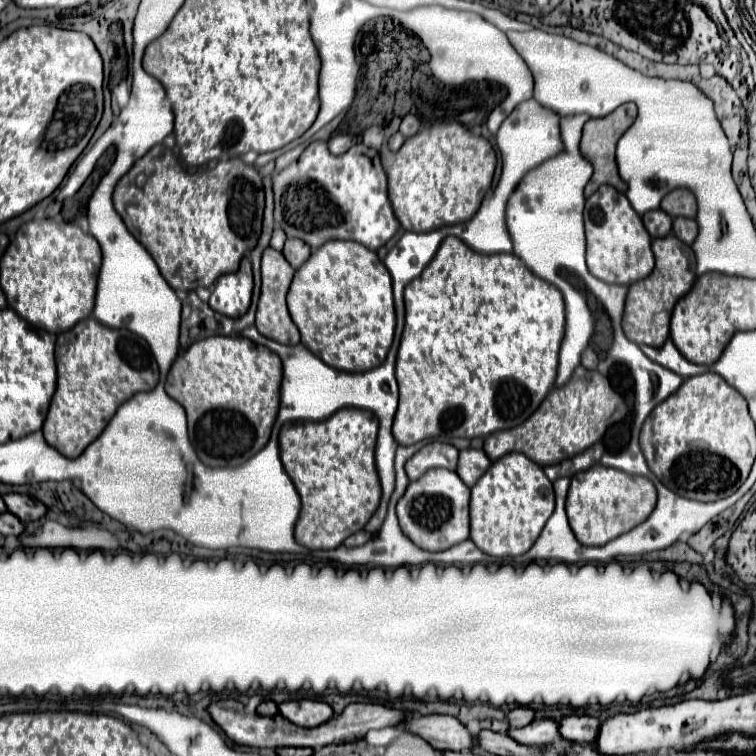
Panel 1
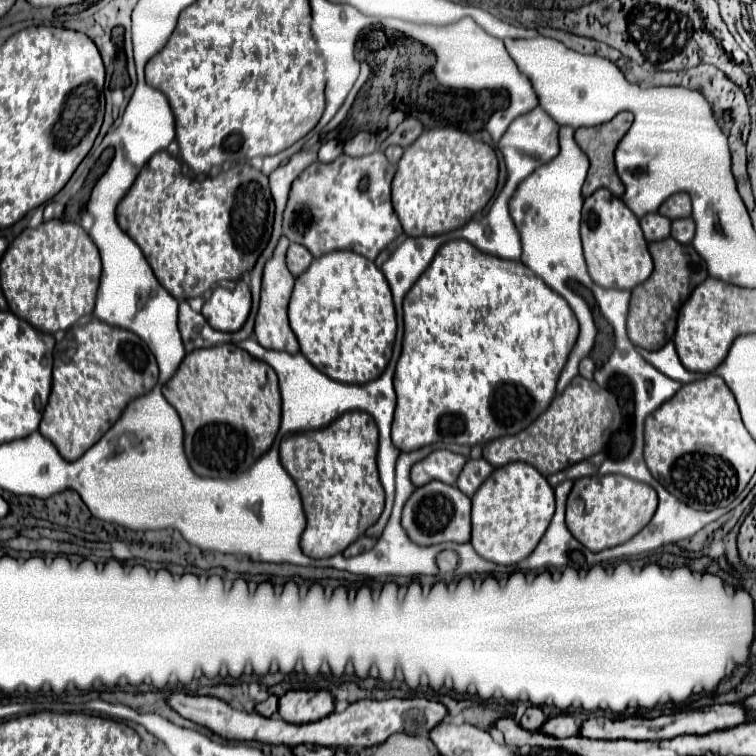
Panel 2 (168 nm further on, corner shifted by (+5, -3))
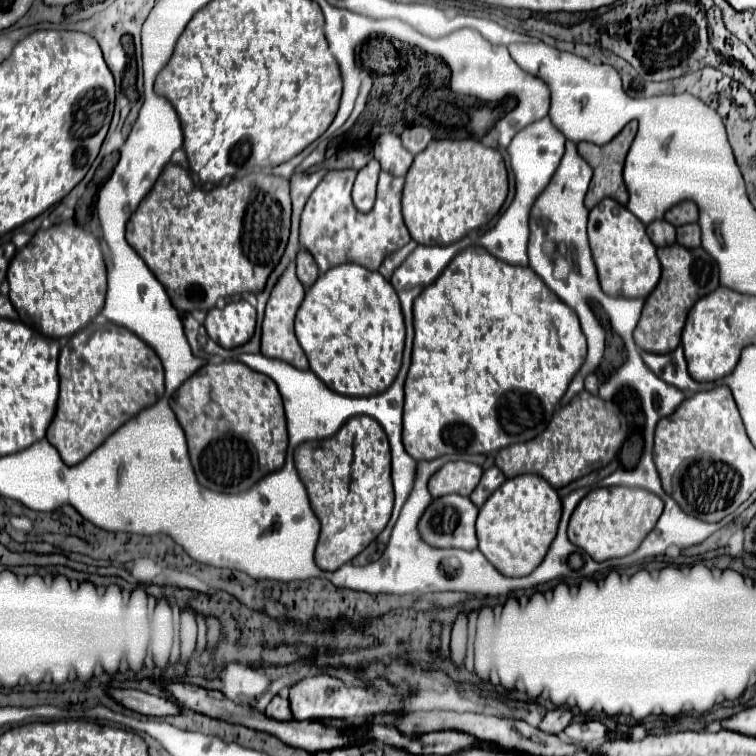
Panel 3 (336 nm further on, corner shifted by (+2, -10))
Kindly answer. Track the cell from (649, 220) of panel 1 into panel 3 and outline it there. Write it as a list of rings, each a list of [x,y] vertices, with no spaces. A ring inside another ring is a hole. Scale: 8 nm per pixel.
[[[655,220],[647,226],[647,234],[655,246],[675,244],[675,226],[667,220]]]

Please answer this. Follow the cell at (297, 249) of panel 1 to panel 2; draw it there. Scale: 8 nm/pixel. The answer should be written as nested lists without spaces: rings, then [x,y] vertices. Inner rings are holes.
[[[290,243],[288,247],[288,253],[286,253],[286,265],[288,265],[288,271],[298,277],[300,273],[304,273],[308,269],[308,265],[312,263],[312,255],[306,247],[298,245],[298,243]]]

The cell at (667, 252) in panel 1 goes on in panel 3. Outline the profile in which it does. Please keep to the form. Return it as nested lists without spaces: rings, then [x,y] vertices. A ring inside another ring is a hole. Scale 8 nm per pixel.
[[[681,244],[657,248],[657,256],[663,266],[663,274],[651,298],[647,298],[647,306],[643,308],[641,320],[635,328],[635,342],[645,352],[671,352],[681,342],[681,330],[691,306],[719,286],[719,268],[705,250],[691,250]]]

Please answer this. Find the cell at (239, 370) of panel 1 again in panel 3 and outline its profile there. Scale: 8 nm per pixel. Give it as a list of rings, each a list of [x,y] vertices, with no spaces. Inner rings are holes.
[[[241,362],[207,364],[173,394],[171,408],[185,430],[189,456],[201,486],[237,494],[283,468],[287,456],[283,400],[277,384],[265,374]]]

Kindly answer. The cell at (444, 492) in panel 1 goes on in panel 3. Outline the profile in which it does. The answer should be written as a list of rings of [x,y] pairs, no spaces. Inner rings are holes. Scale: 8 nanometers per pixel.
[[[449,494],[443,498],[437,498],[431,502],[431,506],[425,510],[419,532],[421,538],[435,546],[435,548],[463,548],[463,550],[475,550],[477,548],[477,536],[475,536],[475,520],[477,520],[477,506],[459,494]]]

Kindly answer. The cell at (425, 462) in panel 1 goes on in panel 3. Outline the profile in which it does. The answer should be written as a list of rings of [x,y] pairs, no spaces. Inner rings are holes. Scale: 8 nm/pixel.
[[[447,462],[439,472],[431,476],[429,492],[433,498],[441,498],[447,494],[469,496],[481,480],[481,466],[471,462]]]

